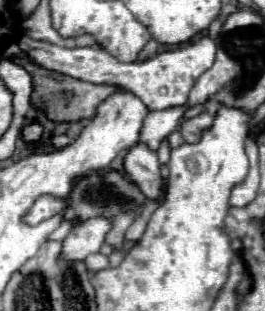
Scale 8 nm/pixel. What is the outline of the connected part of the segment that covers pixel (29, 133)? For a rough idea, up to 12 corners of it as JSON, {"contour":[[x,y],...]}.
{"contour":[[38,123],[24,127],[24,139],[32,149],[38,147],[36,141],[42,135]]}

